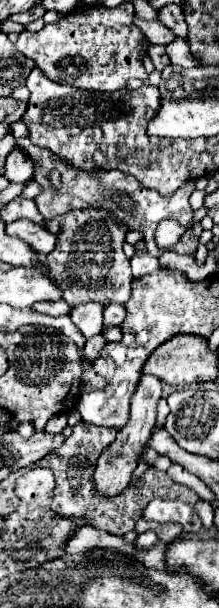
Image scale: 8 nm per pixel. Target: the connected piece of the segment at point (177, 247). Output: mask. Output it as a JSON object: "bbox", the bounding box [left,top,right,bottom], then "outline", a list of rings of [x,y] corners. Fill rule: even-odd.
{"bbox":[16,136,198,256],"outline":[[[30,136],[16,138],[16,148],[22,150],[26,156],[30,156],[32,162],[34,162],[34,178],[38,178],[38,184],[42,186],[42,194],[36,196],[34,202],[36,202],[40,214],[44,216],[44,222],[50,222],[56,216],[66,214],[66,212],[76,210],[76,208],[102,208],[102,210],[110,212],[112,216],[116,216],[122,224],[126,224],[128,230],[142,232],[144,234],[146,250],[152,256],[160,256],[164,250],[174,250],[178,254],[194,254],[196,252],[198,238],[194,238],[192,232],[184,232],[182,238],[180,238],[180,242],[174,244],[174,246],[170,246],[170,248],[162,248],[154,240],[156,228],[158,228],[160,220],[164,220],[164,218],[174,218],[182,226],[190,228],[192,218],[194,218],[194,212],[192,212],[192,208],[188,204],[188,198],[194,192],[194,182],[192,180],[188,180],[186,184],[182,184],[174,196],[162,198],[162,196],[158,196],[158,192],[142,188],[142,184],[138,184],[138,180],[134,180],[132,176],[126,176],[124,172],[104,170],[104,168],[94,168],[90,172],[88,170],[78,170],[78,168],[70,166],[66,160],[54,156],[54,152],[50,152],[48,148],[38,148],[36,144],[32,144]],[[52,170],[58,170],[60,176],[62,176],[62,188],[60,188],[58,194],[52,194],[50,190],[46,190],[46,176]]]}

